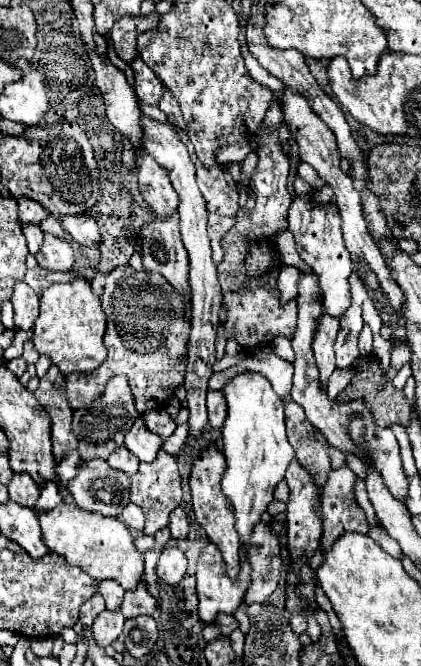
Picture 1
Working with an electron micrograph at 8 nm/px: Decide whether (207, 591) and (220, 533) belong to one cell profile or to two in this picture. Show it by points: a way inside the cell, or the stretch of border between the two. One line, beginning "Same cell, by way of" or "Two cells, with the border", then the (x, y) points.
Two cells, with the border (209, 544), (217, 547), (222, 553), (226, 572), (232, 580), (237, 580), (239, 575), (241, 553), (243, 551)

